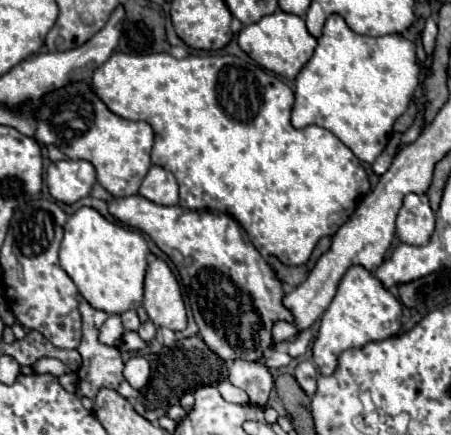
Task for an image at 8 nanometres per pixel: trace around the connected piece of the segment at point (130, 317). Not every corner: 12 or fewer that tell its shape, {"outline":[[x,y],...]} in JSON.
{"outline":[[135,309],[121,315],[125,331],[141,325]]}

